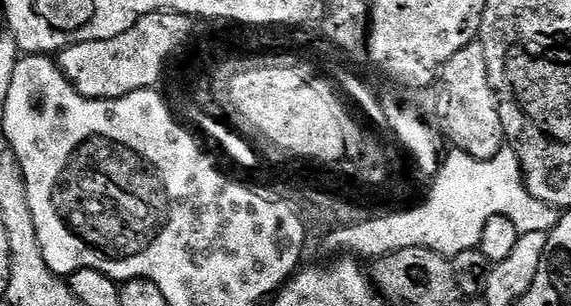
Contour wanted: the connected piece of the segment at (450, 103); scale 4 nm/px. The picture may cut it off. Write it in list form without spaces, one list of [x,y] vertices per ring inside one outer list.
[[[475,42],[452,54],[440,73],[442,89],[434,112],[438,115],[437,131],[441,139],[450,143],[451,149],[468,154],[472,158],[491,160],[504,147],[502,123],[498,113],[498,97],[495,96],[488,78],[488,62],[484,59],[484,46]]]

